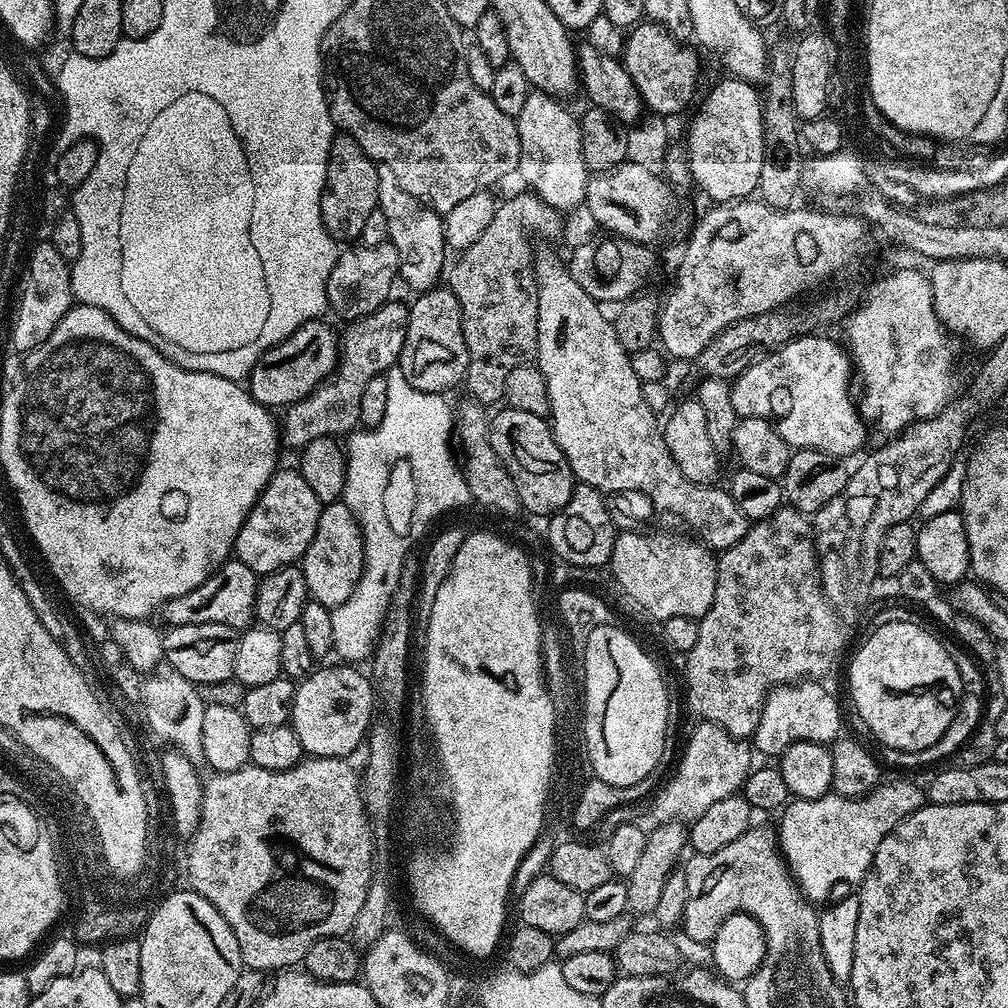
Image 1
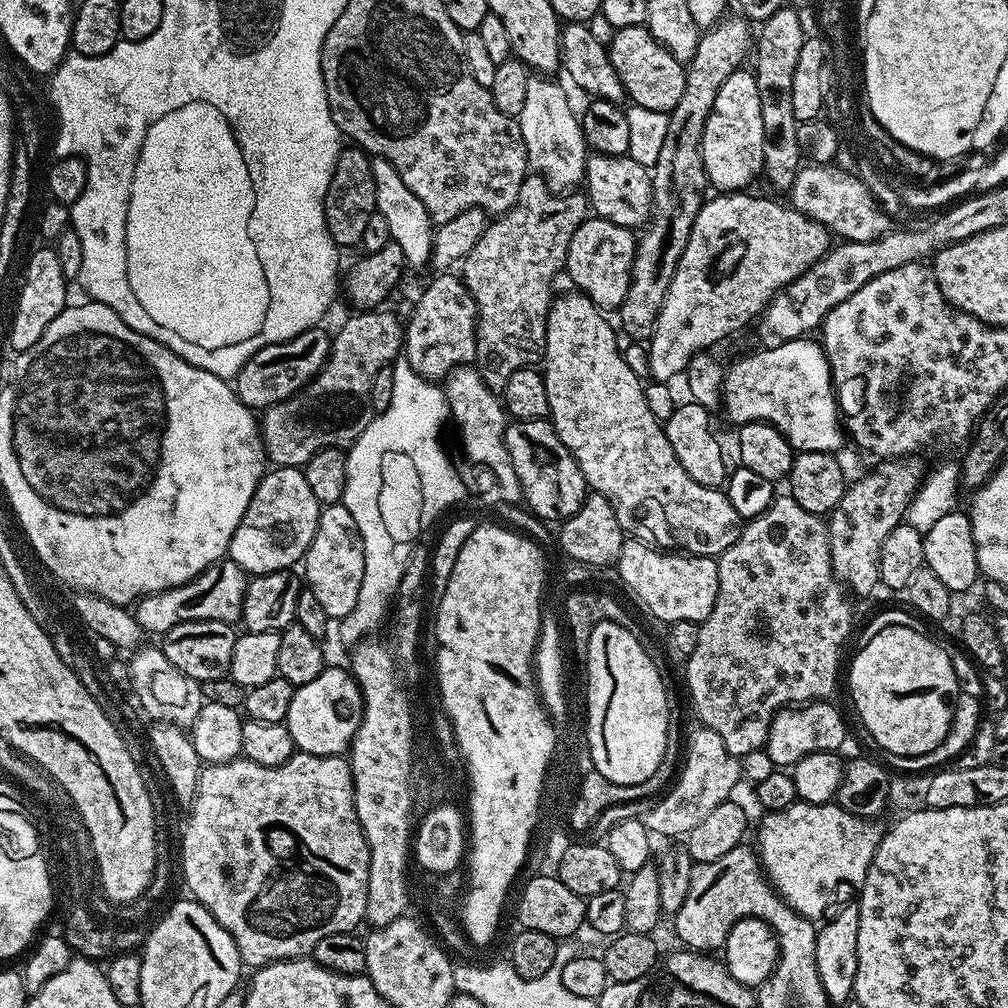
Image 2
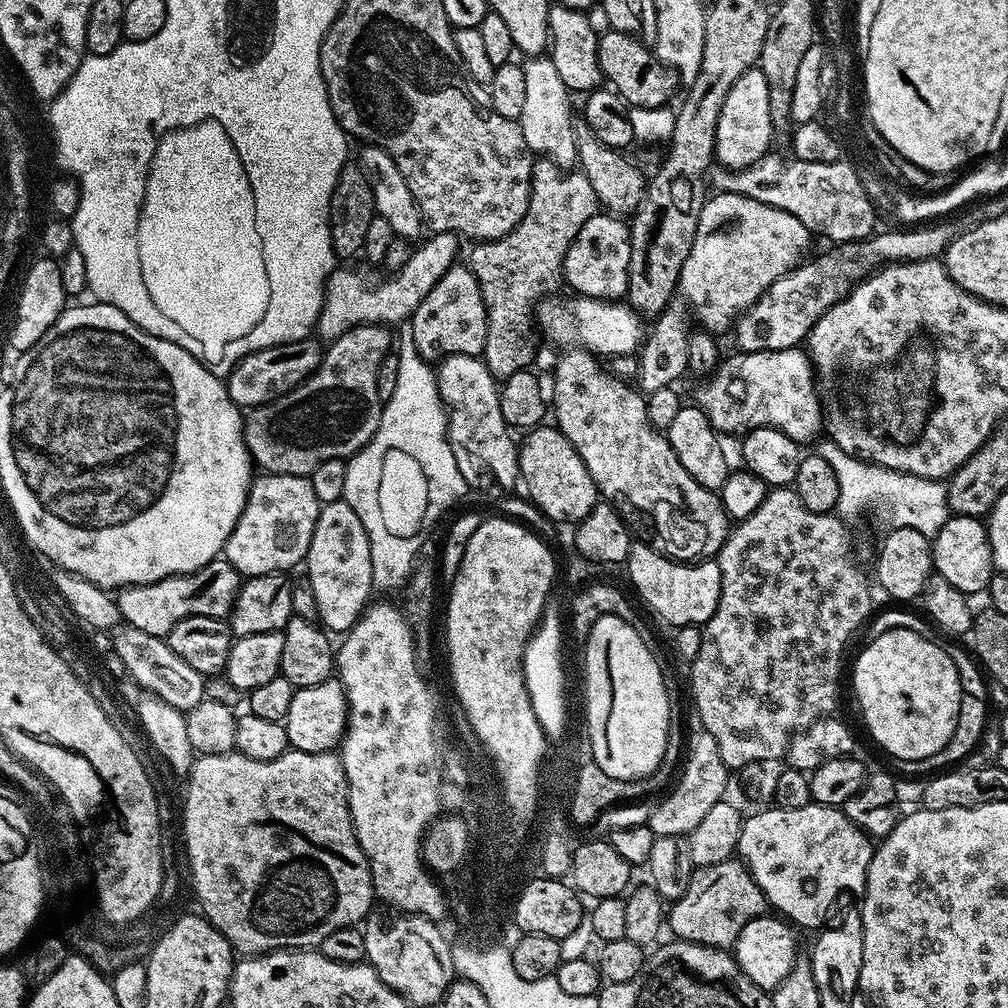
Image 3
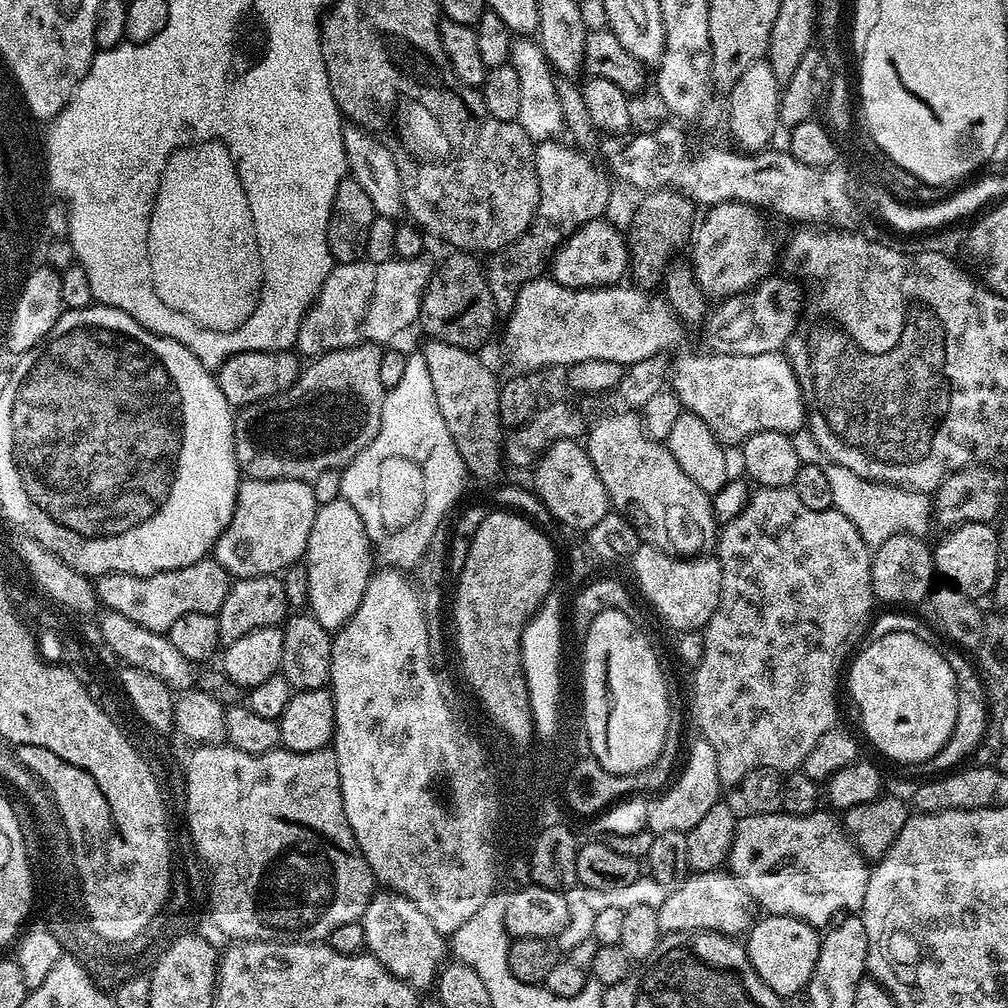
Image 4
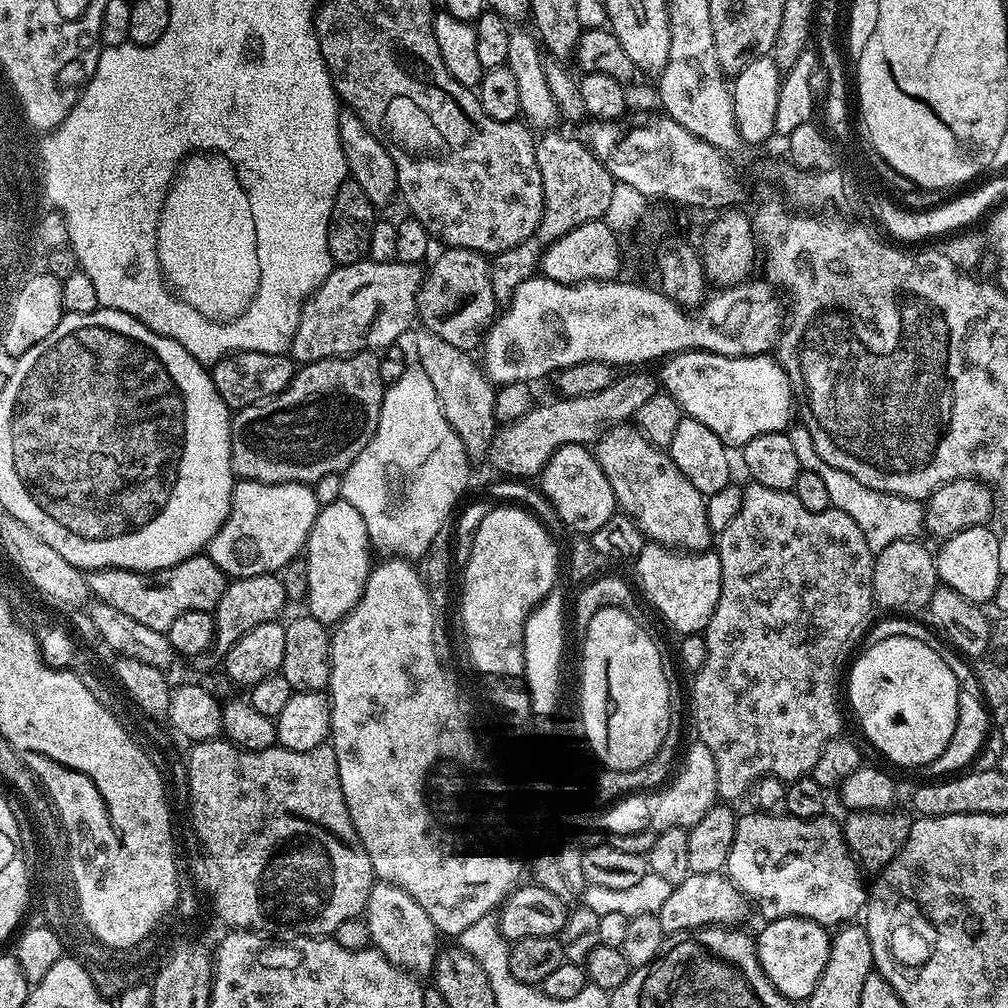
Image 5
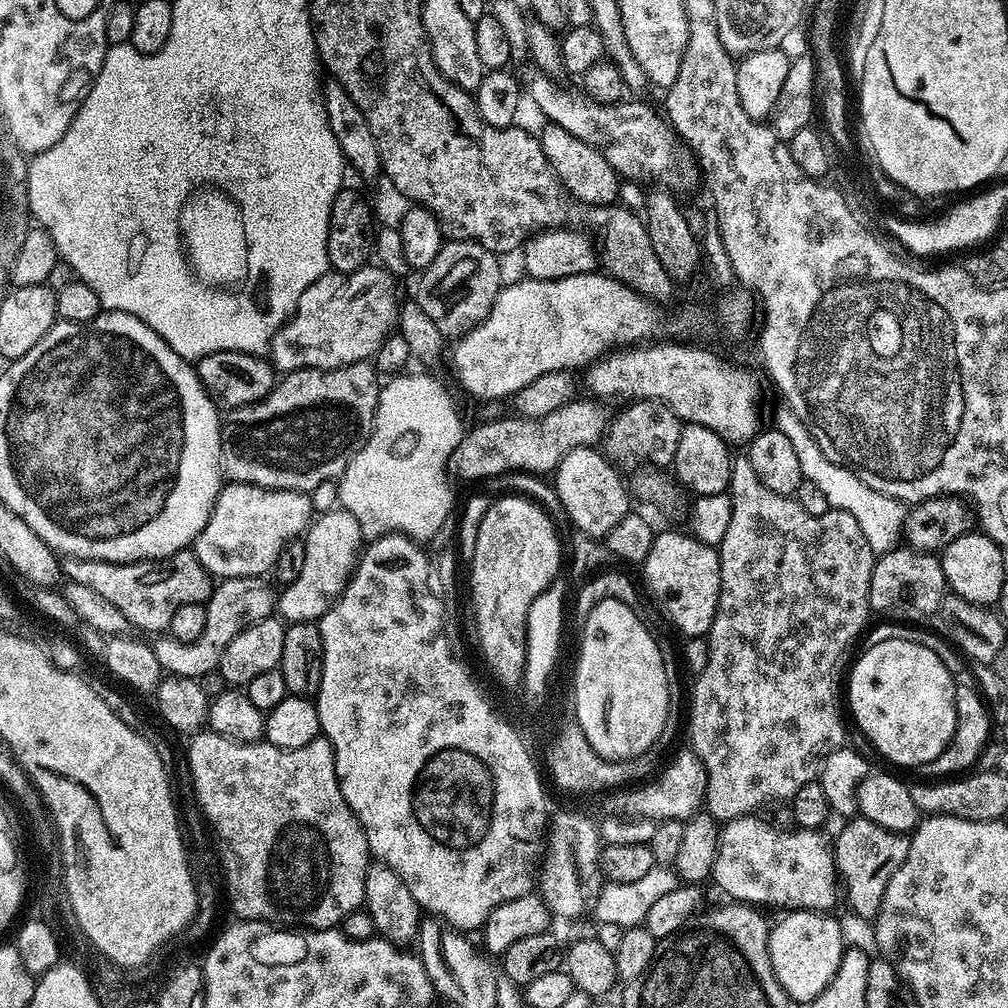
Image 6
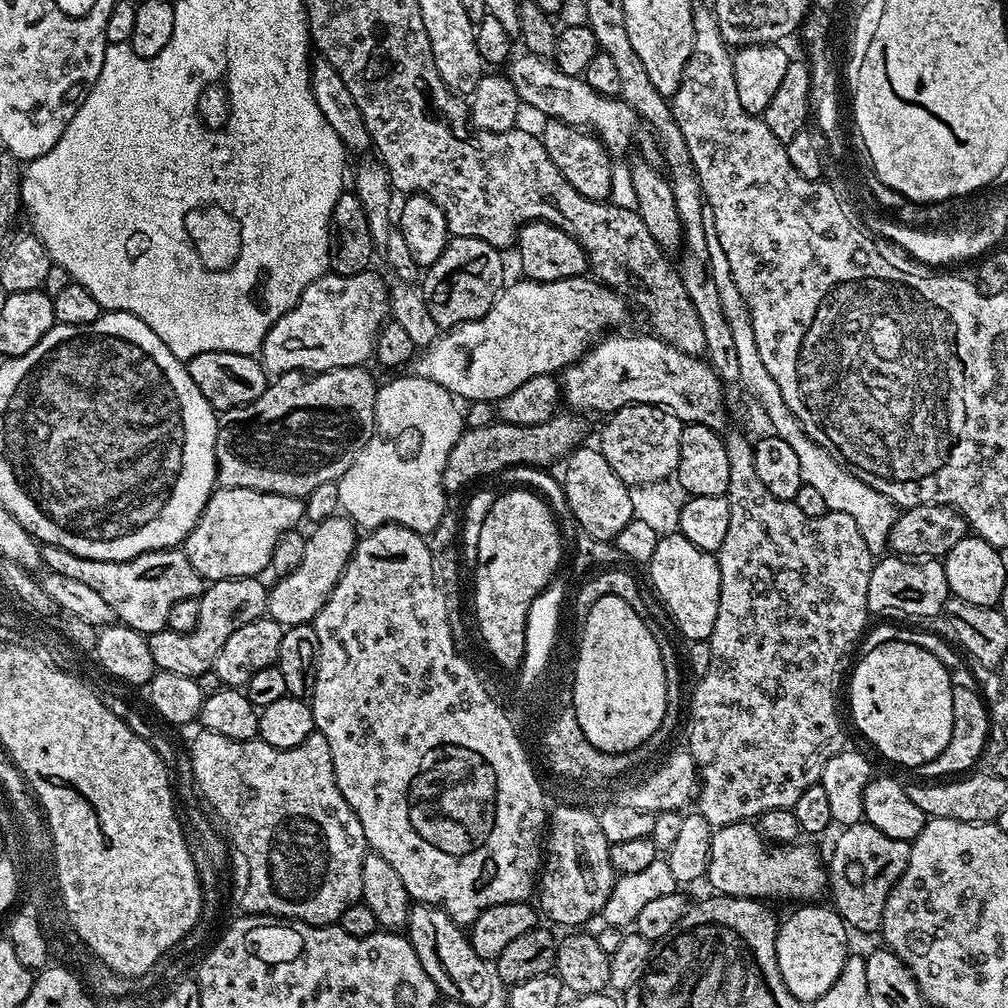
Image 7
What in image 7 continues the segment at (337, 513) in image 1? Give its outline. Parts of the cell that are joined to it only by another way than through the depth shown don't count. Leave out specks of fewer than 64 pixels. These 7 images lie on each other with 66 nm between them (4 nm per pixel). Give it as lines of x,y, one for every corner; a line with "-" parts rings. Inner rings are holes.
337,514
326,518
307,533
306,550
302,554
302,563
294,574
279,577
271,585
268,594
267,615
279,624
307,624
315,621
316,615
330,598
334,586
346,570
352,551
356,549
358,529
347,516

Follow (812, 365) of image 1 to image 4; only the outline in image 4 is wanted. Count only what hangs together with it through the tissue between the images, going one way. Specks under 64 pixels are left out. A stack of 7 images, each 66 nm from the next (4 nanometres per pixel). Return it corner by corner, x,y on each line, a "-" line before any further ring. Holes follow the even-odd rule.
780,352
756,357
707,355
682,357
670,384
681,405
698,414
720,441
728,442
731,436
743,438
754,432
796,434
800,427
805,427
804,396
787,356

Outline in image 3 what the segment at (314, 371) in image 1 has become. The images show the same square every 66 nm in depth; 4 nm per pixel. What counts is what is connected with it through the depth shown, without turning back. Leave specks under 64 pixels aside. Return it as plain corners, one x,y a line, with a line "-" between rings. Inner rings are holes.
316,338
258,350
239,360
228,373
226,387
230,398
241,410
251,410
263,404
269,404
271,400
285,396
290,390
294,390
302,383
319,366
321,355
322,344

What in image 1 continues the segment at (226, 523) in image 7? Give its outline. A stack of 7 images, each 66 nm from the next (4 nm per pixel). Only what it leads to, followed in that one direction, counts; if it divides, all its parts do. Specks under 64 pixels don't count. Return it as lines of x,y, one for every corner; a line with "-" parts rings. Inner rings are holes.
277,470
240,527
234,545
235,559
250,566
250,570
257,574
276,572
279,568
295,565
314,538
321,507
320,499
314,490
310,490
310,486
306,486
306,478
302,478
299,471

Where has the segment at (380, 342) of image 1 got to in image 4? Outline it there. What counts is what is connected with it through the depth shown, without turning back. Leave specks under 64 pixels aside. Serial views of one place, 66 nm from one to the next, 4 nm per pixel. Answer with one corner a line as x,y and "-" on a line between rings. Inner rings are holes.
354,344
349,348
342,350
334,350
325,356
317,356
311,361
312,364
301,371
300,377
294,381
287,390
271,396
268,400
263,400
260,404
249,404
247,408
241,408
235,413
234,423
234,454
236,455
236,466
241,473
250,480
307,480
309,482
318,478
318,474
322,474
326,470
334,470
335,468
343,469
355,456
361,452
366,446
370,446
370,442
374,442
374,438
380,429
382,422
382,406
386,390
382,386
382,377
380,371
382,367
382,354
384,348
379,344

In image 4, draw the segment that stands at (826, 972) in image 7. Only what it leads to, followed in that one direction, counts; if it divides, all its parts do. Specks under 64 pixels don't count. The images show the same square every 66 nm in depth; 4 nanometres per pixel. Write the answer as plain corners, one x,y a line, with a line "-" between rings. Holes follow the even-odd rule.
768,914
763,918
765,920
757,919
753,923
746,936
748,957
754,970
761,976
762,982
766,982
766,986
770,986
770,990
781,998
789,998
795,992
803,993
818,962
821,933
813,925
793,916

